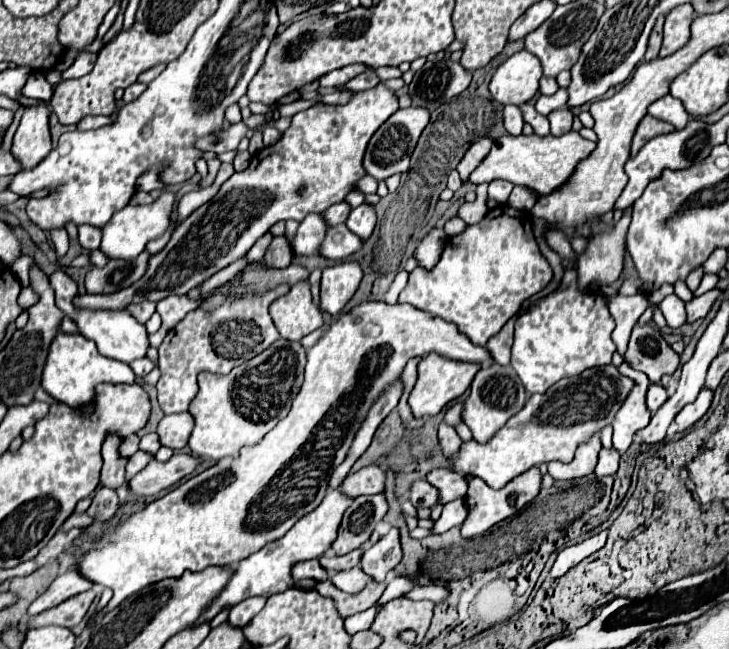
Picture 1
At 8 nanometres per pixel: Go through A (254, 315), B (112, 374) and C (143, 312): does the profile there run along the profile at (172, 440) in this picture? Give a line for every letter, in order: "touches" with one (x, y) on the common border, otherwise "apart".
A: touches (176, 413)
B: apart
C: apart

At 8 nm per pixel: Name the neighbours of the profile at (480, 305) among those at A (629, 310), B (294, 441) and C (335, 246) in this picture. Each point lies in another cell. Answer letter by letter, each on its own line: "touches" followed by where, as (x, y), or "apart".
A: apart
B: touches (443, 319)
C: apart

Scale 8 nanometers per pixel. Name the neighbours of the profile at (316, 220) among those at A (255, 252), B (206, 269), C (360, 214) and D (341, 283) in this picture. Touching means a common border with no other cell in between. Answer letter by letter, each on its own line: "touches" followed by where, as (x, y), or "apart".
A: apart
B: touches (310, 213)
C: apart
D: apart

